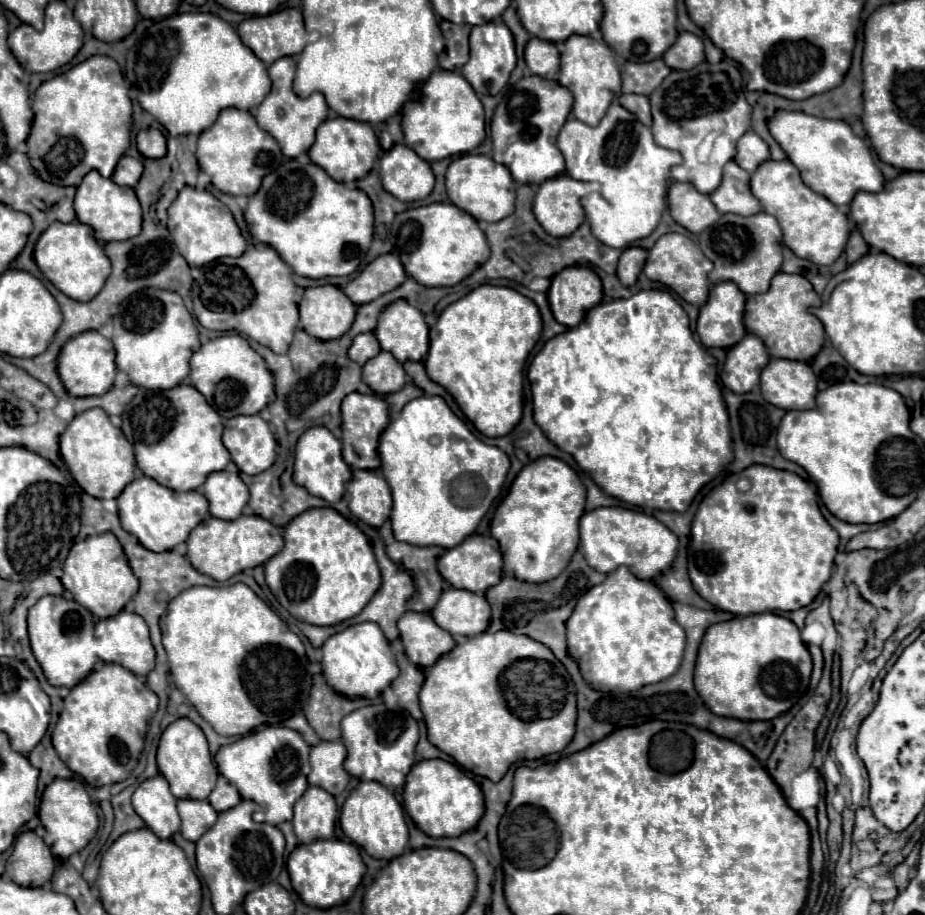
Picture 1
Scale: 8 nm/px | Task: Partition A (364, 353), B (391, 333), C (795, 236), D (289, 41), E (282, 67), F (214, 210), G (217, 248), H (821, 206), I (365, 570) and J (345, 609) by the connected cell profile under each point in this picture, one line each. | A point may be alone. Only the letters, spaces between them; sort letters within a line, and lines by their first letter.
A
B
C H
D
E
F G
I J

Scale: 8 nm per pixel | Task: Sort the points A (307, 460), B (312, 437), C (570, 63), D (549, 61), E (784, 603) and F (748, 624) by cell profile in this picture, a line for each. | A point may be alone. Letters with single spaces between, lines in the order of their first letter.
A B
C
D
E
F

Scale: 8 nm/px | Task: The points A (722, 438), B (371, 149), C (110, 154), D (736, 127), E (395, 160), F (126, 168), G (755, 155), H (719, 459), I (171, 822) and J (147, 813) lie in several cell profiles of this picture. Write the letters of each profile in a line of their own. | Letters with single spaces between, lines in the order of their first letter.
A H
B
C
D
E
F
G
I J

